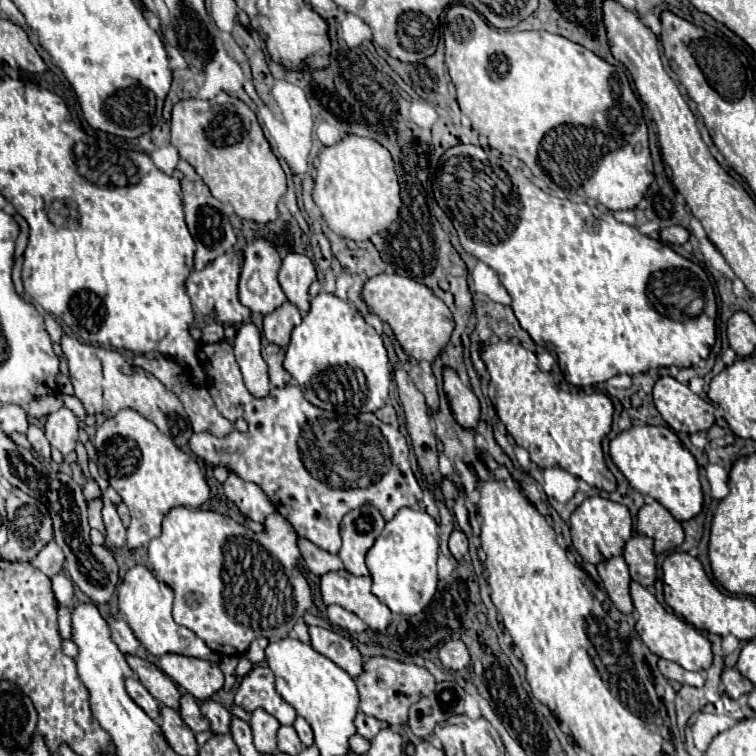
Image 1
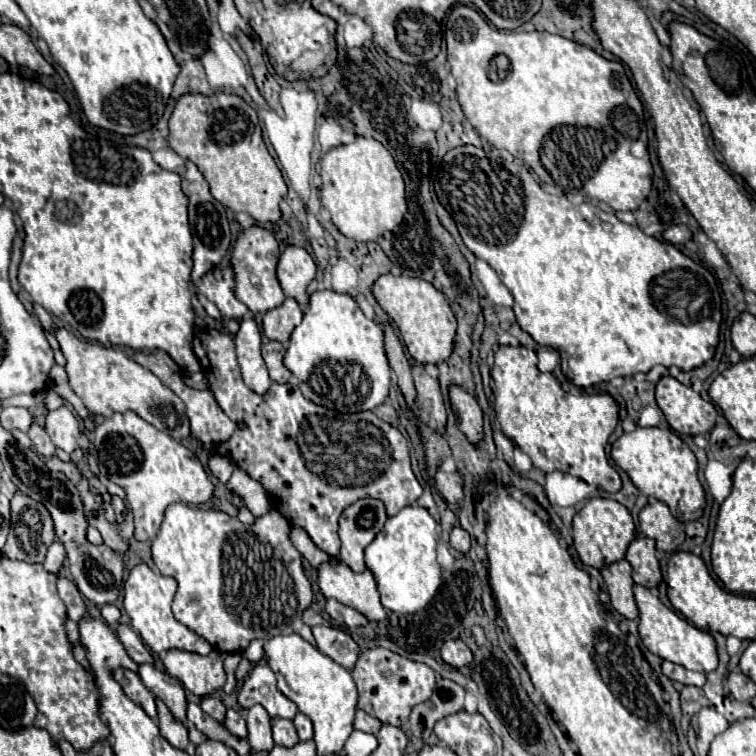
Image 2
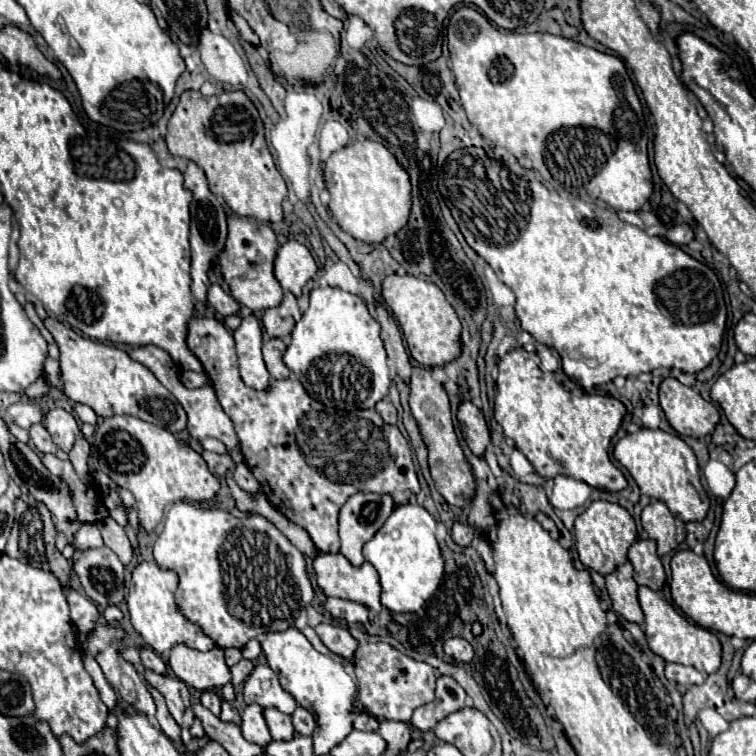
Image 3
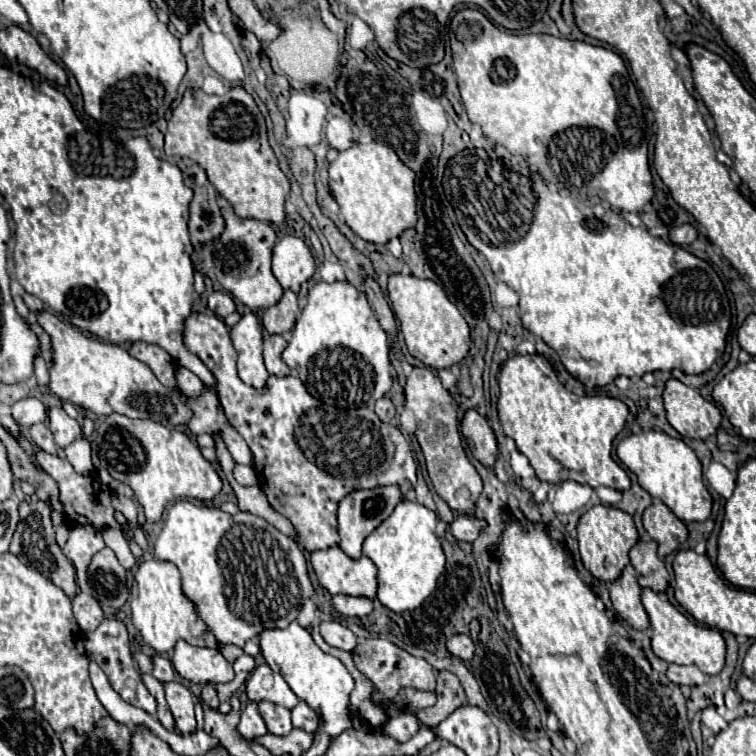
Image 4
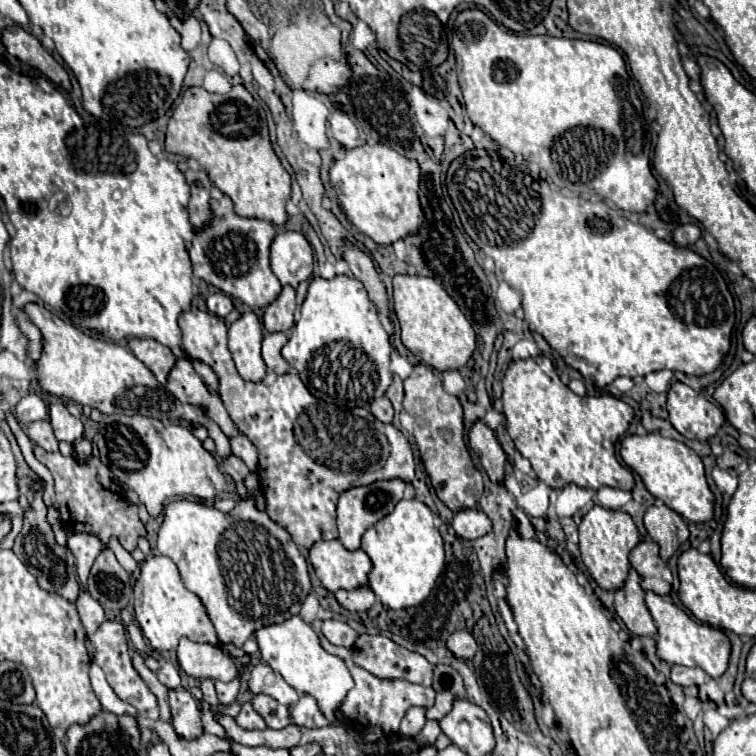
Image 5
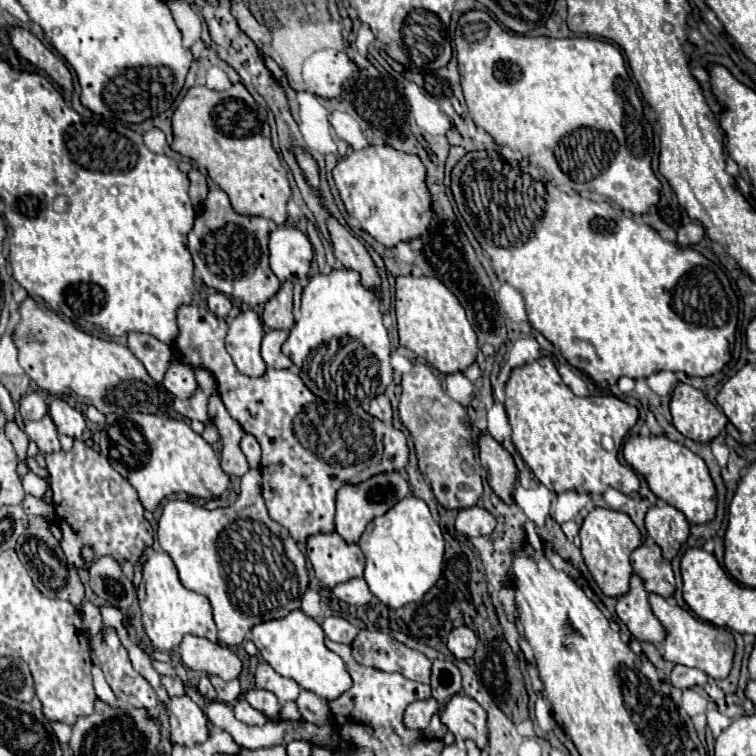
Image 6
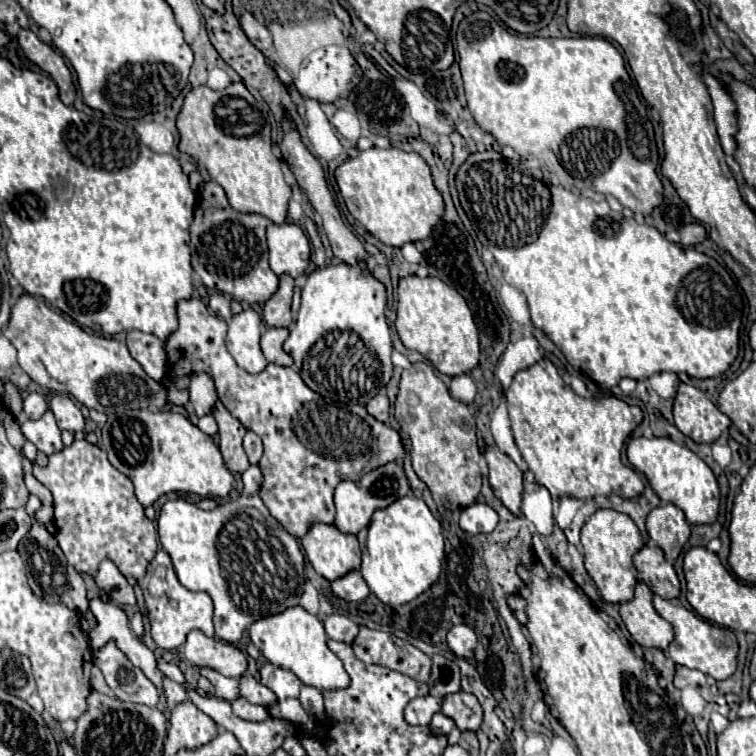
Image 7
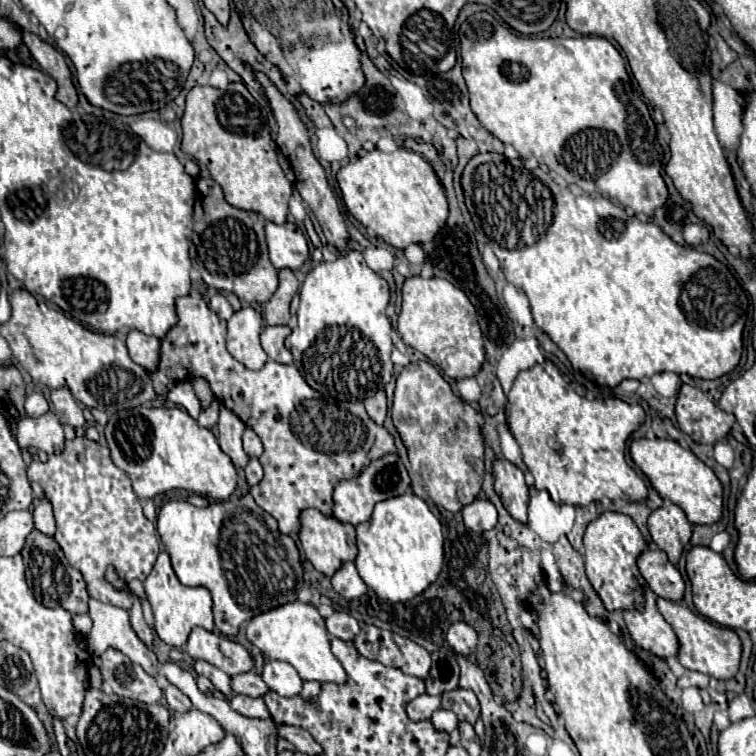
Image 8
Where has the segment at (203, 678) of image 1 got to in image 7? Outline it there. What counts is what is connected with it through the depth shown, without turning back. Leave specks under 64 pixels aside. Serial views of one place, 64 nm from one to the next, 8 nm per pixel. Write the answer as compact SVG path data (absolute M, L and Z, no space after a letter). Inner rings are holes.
M192 630L184 644L184 658L194 666L208 666L224 676L240 678L248 668L248 658L234 644L210 638L200 630Z

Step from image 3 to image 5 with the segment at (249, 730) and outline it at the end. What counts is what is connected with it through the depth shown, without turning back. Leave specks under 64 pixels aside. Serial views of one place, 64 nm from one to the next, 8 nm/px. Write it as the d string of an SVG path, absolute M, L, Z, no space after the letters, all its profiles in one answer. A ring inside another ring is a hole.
M246 702L246 704L242 704L242 708L240 708L240 714L238 714L238 718L236 718L236 722L242 726L242 728L266 728L266 722L264 722L264 718L252 708L252 704L250 702Z

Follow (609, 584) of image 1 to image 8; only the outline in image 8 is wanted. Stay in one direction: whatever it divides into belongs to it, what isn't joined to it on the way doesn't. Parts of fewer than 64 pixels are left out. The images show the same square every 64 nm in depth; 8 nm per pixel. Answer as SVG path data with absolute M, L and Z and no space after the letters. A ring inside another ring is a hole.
M646 590L646 606L644 612L624 612L624 620L632 640L646 652L658 658L678 658L680 642L672 630L672 626L664 620L664 616L656 608L656 594Z

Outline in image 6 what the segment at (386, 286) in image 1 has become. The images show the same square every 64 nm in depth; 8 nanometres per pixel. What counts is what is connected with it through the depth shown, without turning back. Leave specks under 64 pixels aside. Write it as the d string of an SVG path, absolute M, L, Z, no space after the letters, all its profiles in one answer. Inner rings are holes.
M398 276L396 278L396 318L400 344L426 358L438 372L464 372L476 362L476 332L466 318L466 310L458 298L436 278Z

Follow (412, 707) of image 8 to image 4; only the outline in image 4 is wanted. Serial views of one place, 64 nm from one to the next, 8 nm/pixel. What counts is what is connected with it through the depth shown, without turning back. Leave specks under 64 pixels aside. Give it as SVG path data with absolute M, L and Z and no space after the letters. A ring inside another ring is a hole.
M410 710L410 712L402 712L400 716L392 718L382 730L384 730L384 734L392 736L398 742L406 742L418 732L418 728L420 728L420 720L418 720L416 712Z

